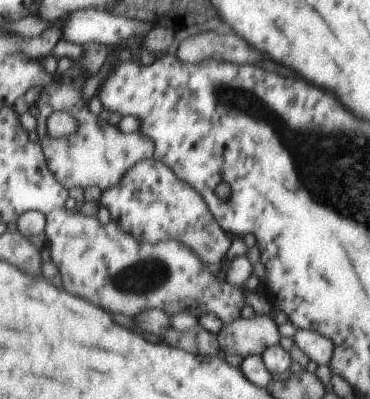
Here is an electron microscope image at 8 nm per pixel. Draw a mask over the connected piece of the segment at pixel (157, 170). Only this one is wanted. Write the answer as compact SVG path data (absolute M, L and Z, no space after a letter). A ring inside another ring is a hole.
M156 158L140 162L129 170L121 183L103 192L100 200L110 210L113 221L143 243L159 245L163 239L181 239L201 253L209 267L216 268L233 247L233 237L219 225L203 195L193 185L179 179L169 164Z

